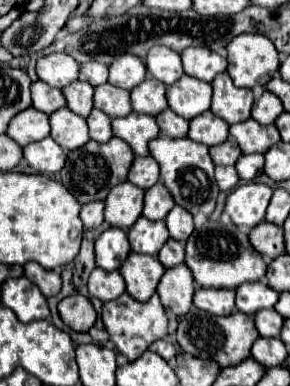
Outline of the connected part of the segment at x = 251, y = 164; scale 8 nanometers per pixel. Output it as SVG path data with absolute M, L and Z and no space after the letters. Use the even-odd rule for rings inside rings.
M242 154L236 164L236 172L242 180L254 180L262 170L264 156L262 154Z

